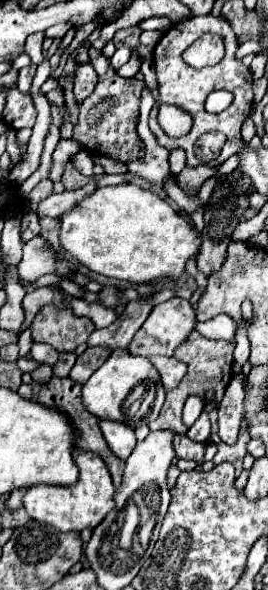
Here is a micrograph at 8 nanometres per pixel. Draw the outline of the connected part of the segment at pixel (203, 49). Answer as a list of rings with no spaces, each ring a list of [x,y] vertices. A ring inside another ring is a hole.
[[[204,35],[202,39],[196,41],[186,53],[184,61],[192,67],[206,67],[214,65],[224,57],[224,43],[218,35]]]

